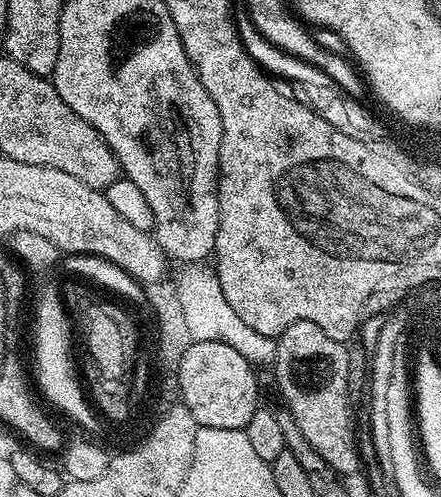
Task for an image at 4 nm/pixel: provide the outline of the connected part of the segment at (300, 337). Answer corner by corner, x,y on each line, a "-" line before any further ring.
299,322
290,324
286,332
275,339
276,346
276,382
280,385
280,394
284,397
283,405
293,414
302,435
313,446
315,452
325,458
337,475
343,476
350,472
358,472
360,465
360,453
356,447
356,431
354,429
354,417
348,407
348,349
349,347
338,340
330,340
318,324

